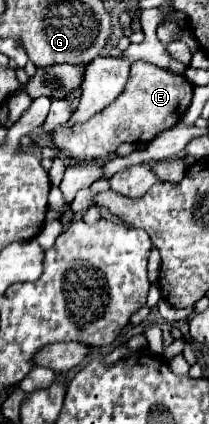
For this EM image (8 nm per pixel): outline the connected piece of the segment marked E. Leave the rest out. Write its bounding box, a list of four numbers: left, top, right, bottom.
[50,60,192,162]

